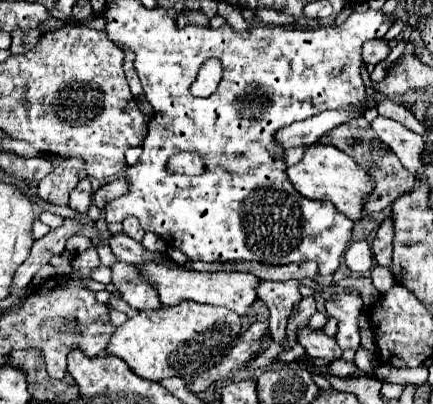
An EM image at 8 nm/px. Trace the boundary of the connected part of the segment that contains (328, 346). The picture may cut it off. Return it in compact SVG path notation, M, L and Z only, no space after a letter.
M303 327L297 331L297 343L305 347L307 355L313 359L339 359L341 347L335 337L327 337L323 331L313 331L311 327Z

